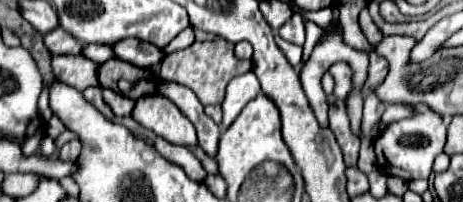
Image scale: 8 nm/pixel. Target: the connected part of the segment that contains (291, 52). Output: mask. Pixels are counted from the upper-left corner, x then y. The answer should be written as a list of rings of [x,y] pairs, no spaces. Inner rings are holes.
[[[279,35],[274,36],[275,42],[277,46],[282,50],[285,54],[285,57],[289,61],[289,63],[295,68],[299,69],[303,55],[303,47],[292,44],[284,39],[282,39]]]

